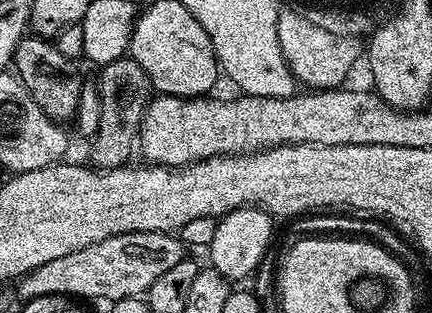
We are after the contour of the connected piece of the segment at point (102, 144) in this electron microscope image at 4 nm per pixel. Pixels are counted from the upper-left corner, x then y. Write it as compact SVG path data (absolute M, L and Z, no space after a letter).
M129 58L101 65L96 85L100 100L100 124L89 145L89 163L95 169L120 168L131 163L130 155L136 152L140 122L144 110L151 102L150 79L143 68Z

